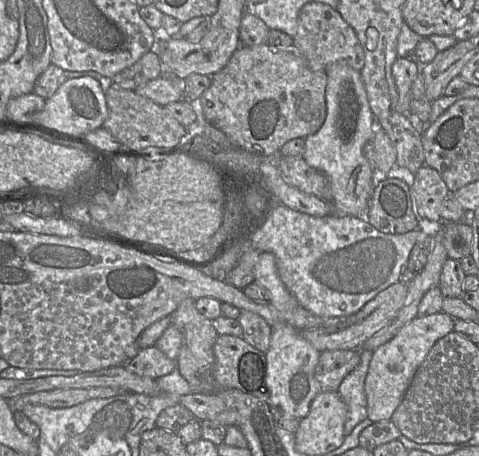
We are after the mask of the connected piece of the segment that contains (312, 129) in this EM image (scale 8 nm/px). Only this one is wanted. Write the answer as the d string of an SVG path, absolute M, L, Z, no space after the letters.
M266 43L258 46L239 46L239 48L230 57L226 66L219 72L211 76L211 85L202 93L198 99L198 107L202 111L205 119L211 125L222 131L232 142L234 147L254 153L256 155L277 154L281 147L294 138L305 138L308 135L316 133L324 123L326 118L326 70L313 70L309 67L303 57L294 51L283 51L276 48L270 48Z

